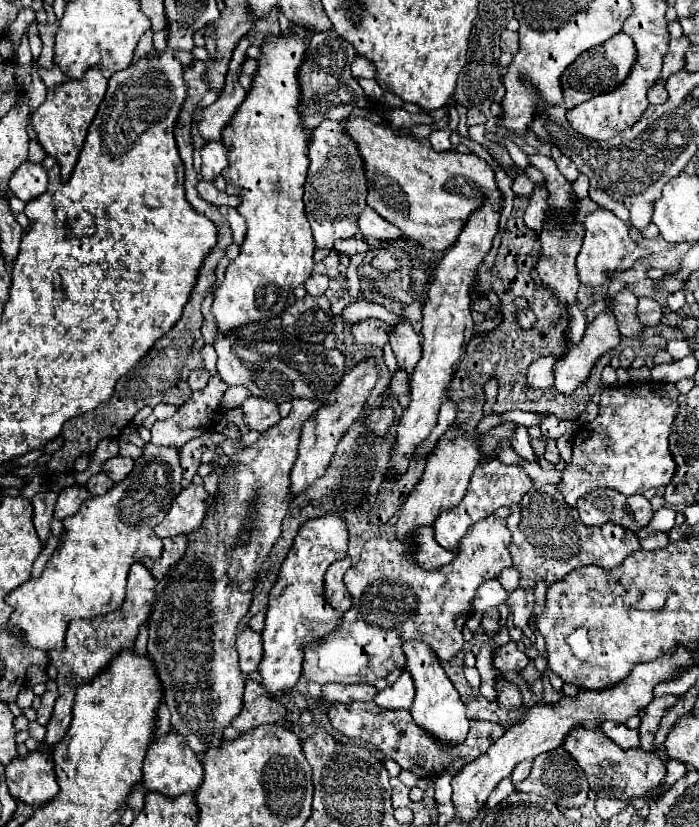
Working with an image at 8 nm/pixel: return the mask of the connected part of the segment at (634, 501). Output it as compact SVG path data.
M597 488L579 498L577 512L585 526L603 526L605 522L613 522L631 532L639 532L653 516L651 504L645 496L625 496L611 488Z

